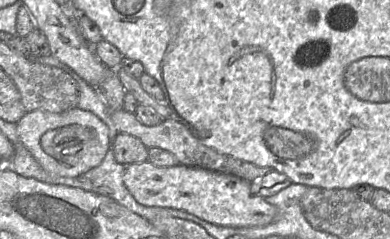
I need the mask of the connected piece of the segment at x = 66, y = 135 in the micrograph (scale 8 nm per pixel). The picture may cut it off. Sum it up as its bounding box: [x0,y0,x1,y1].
[16,107,109,177]

